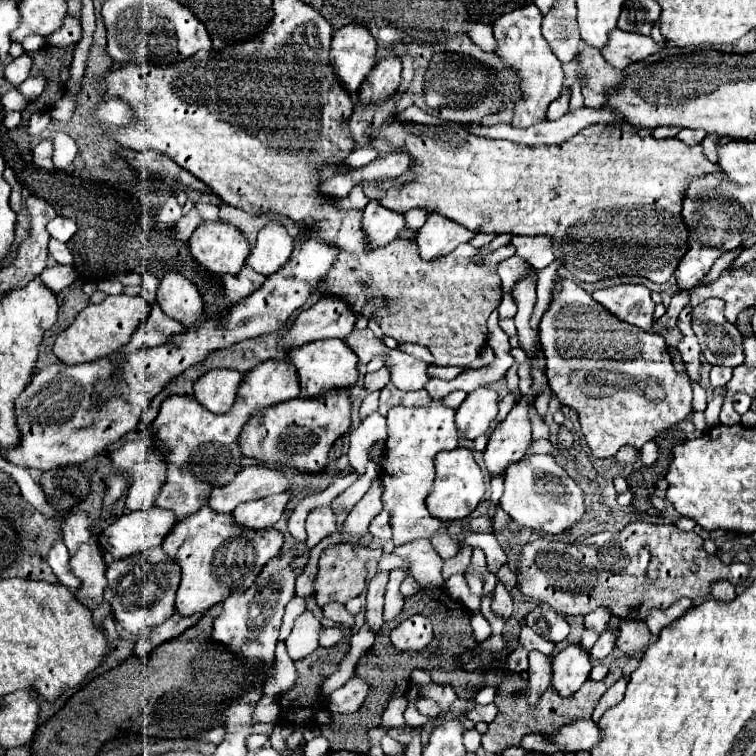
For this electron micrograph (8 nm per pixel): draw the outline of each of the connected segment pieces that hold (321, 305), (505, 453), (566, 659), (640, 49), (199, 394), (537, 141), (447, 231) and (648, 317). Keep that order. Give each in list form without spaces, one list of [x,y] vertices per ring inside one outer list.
[[[323,296],[315,306],[303,310],[287,336],[283,338],[285,350],[291,346],[301,346],[305,342],[325,340],[325,338],[345,338],[355,322],[357,312],[341,296]]]
[[[521,396],[521,400],[513,404],[507,418],[501,420],[491,432],[489,444],[483,452],[485,464],[491,474],[503,474],[511,462],[517,462],[525,456],[531,444],[529,410],[531,404],[527,396]]]
[[[571,644],[553,658],[553,686],[561,696],[575,694],[589,678],[591,656],[581,644]]]
[[[615,28],[609,32],[609,42],[601,48],[601,56],[613,68],[623,70],[623,68],[627,68],[629,62],[643,60],[661,48],[663,46],[653,42],[649,36],[629,34],[629,32],[621,32],[619,28]]]
[[[211,370],[195,382],[195,400],[215,414],[225,414],[231,410],[241,382],[243,374],[235,370]]]
[[[581,108],[573,114],[565,114],[563,118],[555,122],[539,122],[529,128],[513,128],[511,124],[495,124],[495,126],[481,126],[481,124],[465,124],[469,132],[481,134],[487,138],[503,138],[511,140],[521,146],[541,146],[541,144],[559,144],[569,138],[573,138],[579,130],[593,126],[593,124],[609,124],[619,120],[609,110],[593,110],[593,108]]]
[[[429,214],[427,222],[417,230],[415,242],[423,260],[435,260],[453,252],[459,244],[469,242],[473,236],[475,234],[461,228],[461,224],[453,224],[453,220],[441,214]]]
[[[621,284],[603,290],[595,290],[593,298],[609,310],[619,320],[633,324],[641,330],[649,330],[649,322],[653,322],[655,302],[649,296],[651,292],[639,284]]]

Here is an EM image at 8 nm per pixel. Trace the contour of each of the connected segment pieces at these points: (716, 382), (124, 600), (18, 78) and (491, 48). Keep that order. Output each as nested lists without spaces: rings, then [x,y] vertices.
[[[713,366],[711,386],[713,388],[723,388],[731,380],[731,374],[733,374],[733,368],[729,368],[729,366]]]
[[[153,548],[143,554],[133,554],[123,560],[115,560],[107,568],[105,600],[113,608],[115,620],[129,632],[139,634],[145,628],[153,628],[165,622],[175,612],[175,592],[179,586],[181,570],[177,562],[169,562],[163,548]]]
[[[23,53],[23,56],[19,56],[19,58],[15,58],[13,62],[9,62],[7,64],[7,68],[5,68],[5,78],[11,82],[11,84],[15,84],[15,86],[19,86],[23,80],[27,80],[29,78],[29,70],[31,70],[31,58],[27,56],[27,53]]]
[[[465,20],[467,24],[467,36],[479,44],[483,50],[487,52],[495,52],[495,38],[493,38],[493,30],[491,26],[483,26],[483,24],[475,24],[471,20]]]

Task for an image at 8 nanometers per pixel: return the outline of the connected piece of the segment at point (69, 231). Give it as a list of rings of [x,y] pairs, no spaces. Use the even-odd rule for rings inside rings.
[[[55,216],[49,224],[47,224],[47,230],[53,238],[61,240],[61,242],[67,242],[75,232],[77,232],[77,224],[75,220],[71,218],[65,218],[65,216]]]

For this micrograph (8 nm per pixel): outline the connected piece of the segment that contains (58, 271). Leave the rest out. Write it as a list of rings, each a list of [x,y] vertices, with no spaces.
[[[57,264],[57,266],[51,266],[51,268],[45,268],[39,276],[43,280],[43,284],[53,290],[53,292],[59,292],[63,288],[67,288],[69,284],[73,284],[77,280],[77,274],[71,266],[65,266],[65,264]]]

